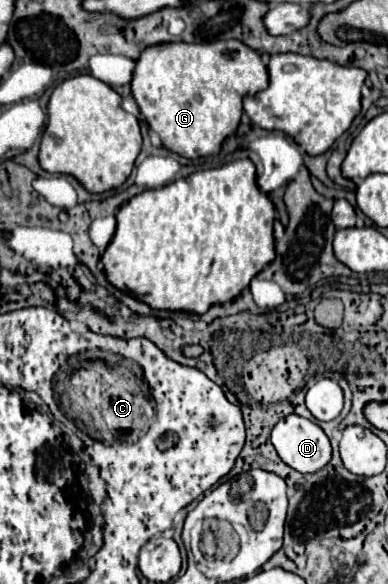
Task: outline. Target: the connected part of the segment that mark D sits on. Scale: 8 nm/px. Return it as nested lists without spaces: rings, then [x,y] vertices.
[[[296,414],[282,418],[274,426],[272,444],[282,462],[304,474],[322,470],[332,458],[330,440],[324,430]]]

